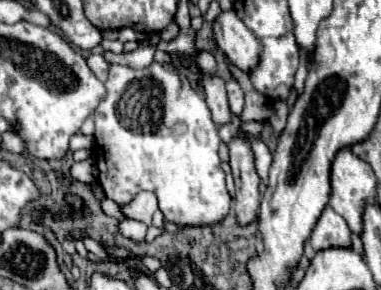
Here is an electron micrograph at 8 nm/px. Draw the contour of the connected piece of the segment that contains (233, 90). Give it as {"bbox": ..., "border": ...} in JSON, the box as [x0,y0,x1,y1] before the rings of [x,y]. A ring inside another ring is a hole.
{"bbox":[227,79,243,115],"border":[[[231,79],[227,83],[227,99],[229,99],[229,107],[233,115],[239,115],[243,109],[243,91],[239,87],[239,83],[235,79]]]}

